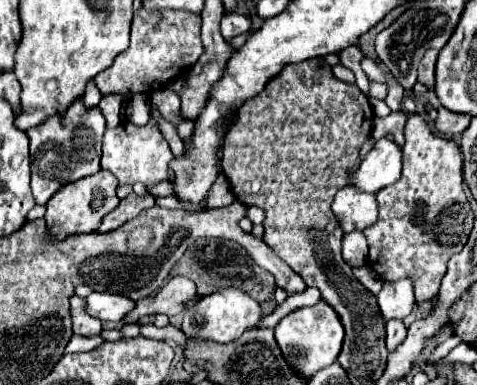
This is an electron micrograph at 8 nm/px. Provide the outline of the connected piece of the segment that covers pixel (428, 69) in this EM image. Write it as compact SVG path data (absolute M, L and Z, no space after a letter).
M429 49L425 51L421 63L419 63L419 83L425 83L429 89L433 89L435 85L435 59L437 59L439 51L437 49Z

